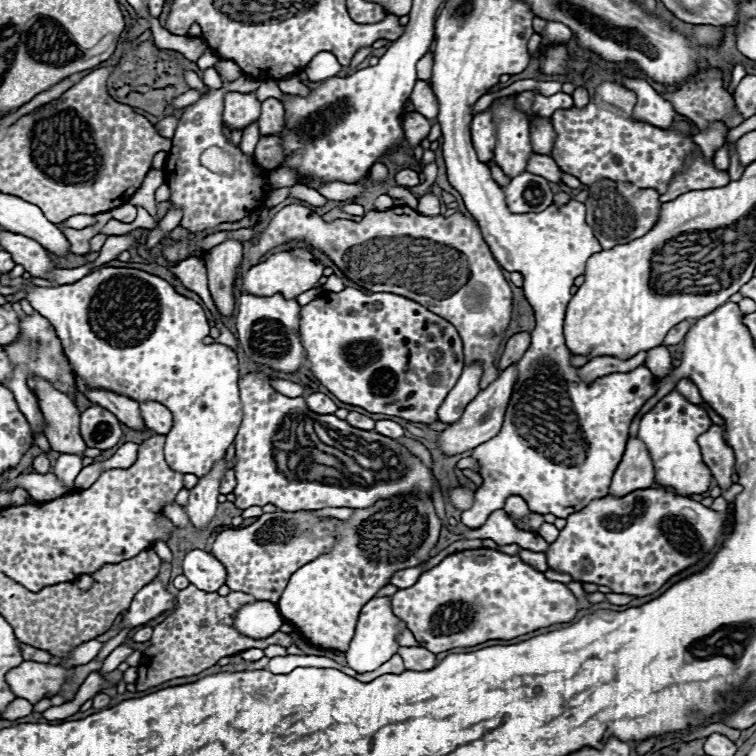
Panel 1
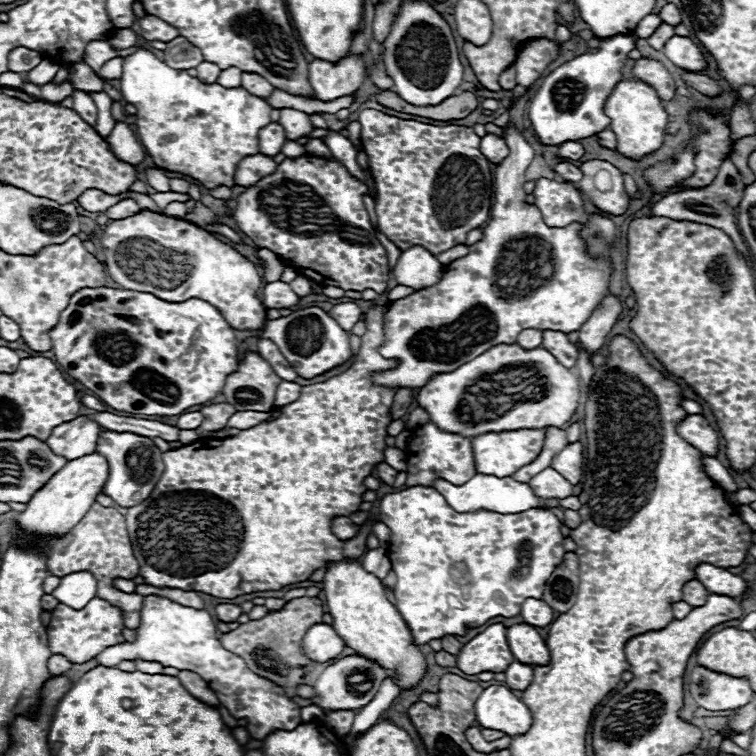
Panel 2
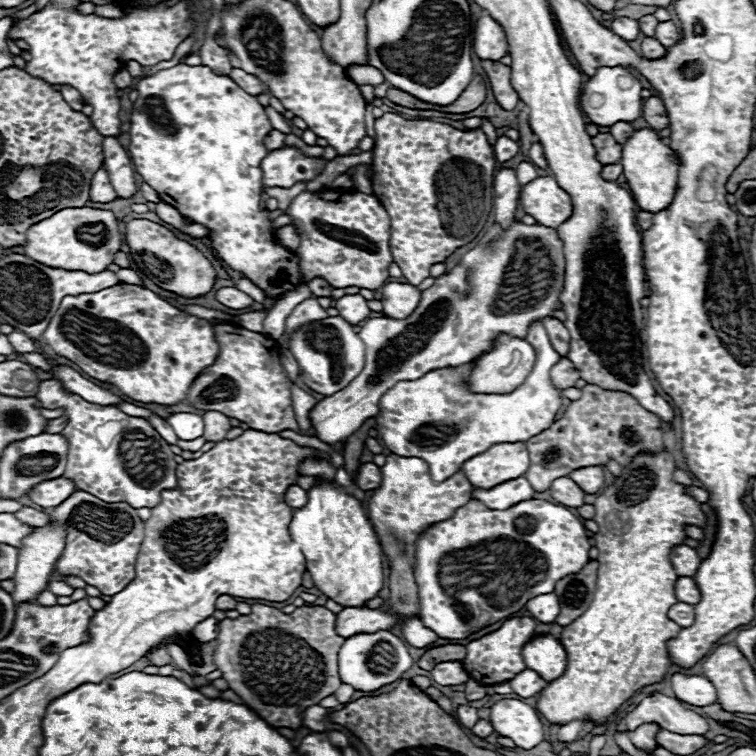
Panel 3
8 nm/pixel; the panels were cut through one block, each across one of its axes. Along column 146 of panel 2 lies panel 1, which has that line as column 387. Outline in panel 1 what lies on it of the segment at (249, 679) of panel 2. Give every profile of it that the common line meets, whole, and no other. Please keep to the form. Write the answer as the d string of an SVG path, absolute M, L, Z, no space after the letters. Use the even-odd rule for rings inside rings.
M378 596L372 598L368 604L364 604L358 624L356 624L356 634L350 642L350 648L346 650L346 662L352 670L356 672L372 672L380 668L384 662L388 662L394 654L398 654L400 644L396 638L400 636L402 630L406 630L406 624L392 614L392 598L390 596Z

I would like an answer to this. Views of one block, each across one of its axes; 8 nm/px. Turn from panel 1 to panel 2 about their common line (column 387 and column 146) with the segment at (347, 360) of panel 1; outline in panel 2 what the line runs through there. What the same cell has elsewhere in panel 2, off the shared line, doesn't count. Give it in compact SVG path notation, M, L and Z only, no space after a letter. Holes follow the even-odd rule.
M84 288L70 298L50 338L56 362L68 376L80 380L114 410L132 414L178 416L192 406L206 404L220 394L226 376L238 366L238 340L232 326L212 304L198 298L166 302L148 292Z

